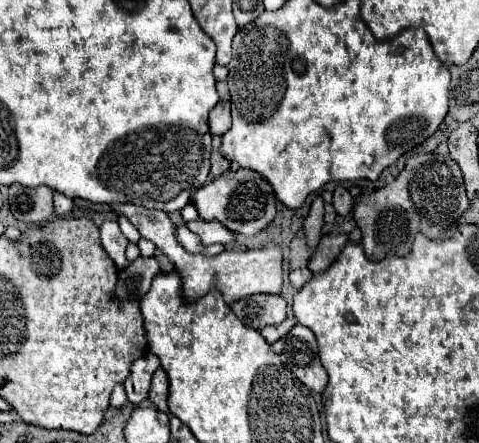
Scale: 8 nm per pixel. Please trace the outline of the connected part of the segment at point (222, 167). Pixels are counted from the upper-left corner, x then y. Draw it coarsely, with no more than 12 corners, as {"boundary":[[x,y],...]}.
{"boundary":[[220,137],[212,139],[210,175],[214,179],[230,167],[220,155]]}

